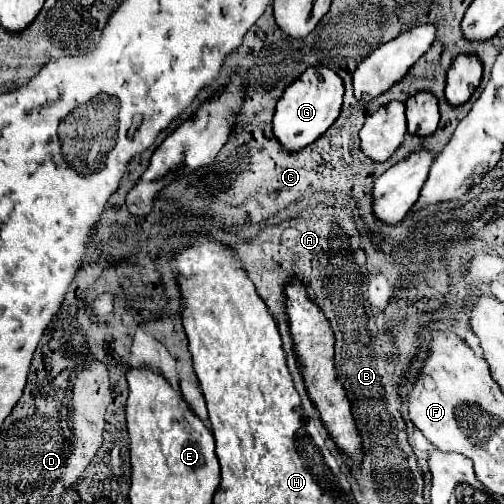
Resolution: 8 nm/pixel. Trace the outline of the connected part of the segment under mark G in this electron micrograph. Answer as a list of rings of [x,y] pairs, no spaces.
[[[308,67],[298,77],[298,81],[286,87],[282,99],[276,105],[276,113],[272,119],[272,131],[278,143],[282,145],[282,149],[288,153],[302,151],[302,147],[308,147],[318,137],[322,137],[326,129],[340,115],[342,95],[344,95],[344,83],[334,71],[330,71],[328,67]]]

